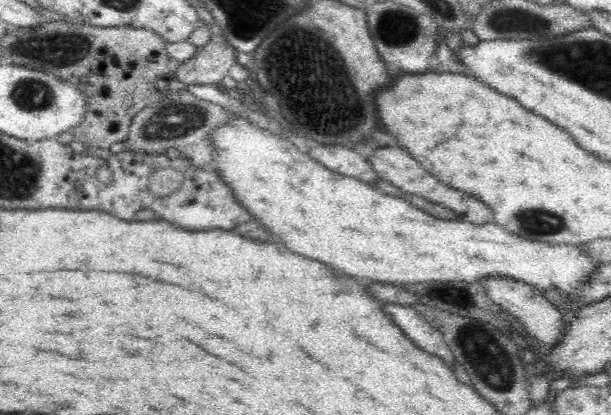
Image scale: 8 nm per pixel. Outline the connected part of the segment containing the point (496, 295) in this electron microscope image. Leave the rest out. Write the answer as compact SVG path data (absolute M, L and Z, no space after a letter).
M491 278L491 280L483 282L483 286L487 288L489 297L509 315L513 315L541 346L553 349L564 340L567 323L566 320L563 320L563 314L544 295L538 294L533 287L529 287L525 282L509 280L509 278L505 278L505 280Z

